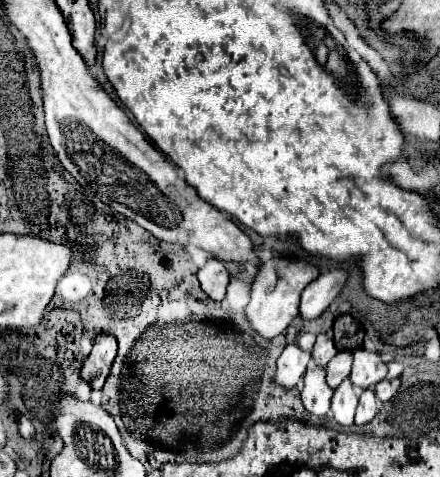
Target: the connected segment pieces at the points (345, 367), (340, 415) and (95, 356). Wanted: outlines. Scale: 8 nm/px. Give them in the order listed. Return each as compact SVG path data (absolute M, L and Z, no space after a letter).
M349 349L339 351L329 363L327 363L327 383L335 389L349 373L351 373L351 361L353 361L353 353Z
M347 377L333 395L333 403L331 403L331 411L335 415L335 421L349 427L353 423L353 415L355 415L355 407L357 407L357 395L353 389L351 379Z
M105 333L97 335L93 349L87 355L83 369L81 369L81 375L91 383L93 389L103 387L115 355L117 355L117 339L113 335L105 335Z

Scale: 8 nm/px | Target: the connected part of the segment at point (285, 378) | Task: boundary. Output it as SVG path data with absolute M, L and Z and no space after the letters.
M289 343L281 357L277 359L277 375L275 375L275 381L283 387L295 387L299 383L299 379L303 377L305 369L307 369L307 363L311 359L311 353L301 349L299 345L295 343Z

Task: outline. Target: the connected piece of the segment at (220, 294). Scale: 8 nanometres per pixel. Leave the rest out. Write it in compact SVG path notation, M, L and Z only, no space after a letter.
M209 259L199 271L197 279L201 283L201 289L215 301L221 301L225 297L225 287L229 281L229 271L225 269L223 261L219 259Z

